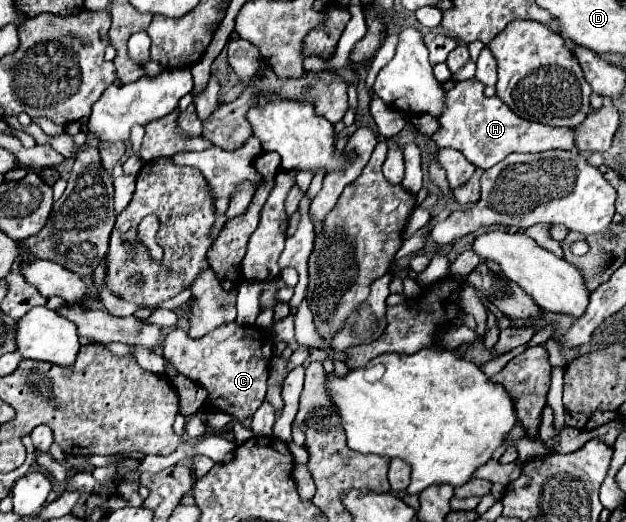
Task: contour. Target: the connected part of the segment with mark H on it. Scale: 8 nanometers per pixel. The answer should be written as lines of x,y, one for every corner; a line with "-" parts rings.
476,78
456,82
456,86
450,92
446,92
446,110
442,112
438,122
440,122
440,130
432,134
434,142
442,148
454,148
462,152
474,166
484,168
484,170
498,164
502,158
506,158
512,152
544,152
544,150
572,150
574,148
574,128
554,128
548,124
538,124
538,122
530,122
530,120
516,116
498,96
486,98
482,92
482,82
478,82

